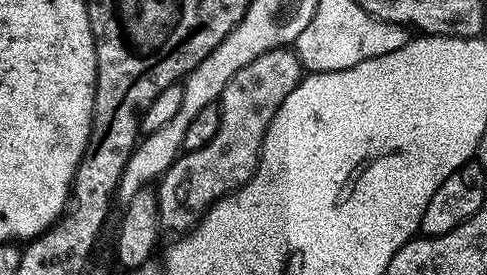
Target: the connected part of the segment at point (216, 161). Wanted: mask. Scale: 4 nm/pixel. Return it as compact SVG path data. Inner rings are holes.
M283 47L260 55L260 59L252 59L252 63L240 67L240 71L236 71L236 75L228 79L228 87L224 87L220 98L220 127L216 127L216 135L212 135L212 139L208 139L208 143L200 147L200 151L183 152L157 182L158 223L165 232L167 229L168 232L174 233L173 235L189 233L214 202L249 183L254 172L258 170L258 156L262 154L266 132L280 103L288 99L288 95L298 86L303 76L304 70L297 53L293 48Z

